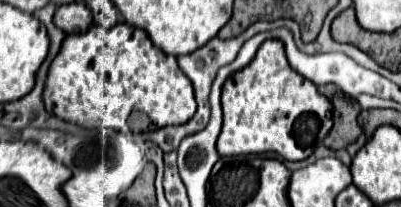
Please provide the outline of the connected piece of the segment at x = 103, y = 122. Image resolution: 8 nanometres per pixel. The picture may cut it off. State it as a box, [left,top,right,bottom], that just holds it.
[45,23,197,131]

